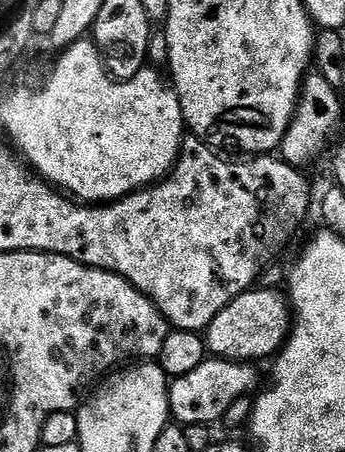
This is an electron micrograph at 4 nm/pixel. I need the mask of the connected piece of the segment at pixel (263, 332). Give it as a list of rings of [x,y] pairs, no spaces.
[[[252,288],[246,294],[234,298],[207,326],[205,337],[208,351],[214,357],[225,358],[229,362],[246,362],[248,364],[258,363],[258,358],[269,357],[268,359],[270,359],[272,356],[278,355],[279,351],[283,349],[289,337],[289,331],[293,326],[293,314],[289,309],[288,299],[284,295],[282,298],[281,294],[278,289]]]

